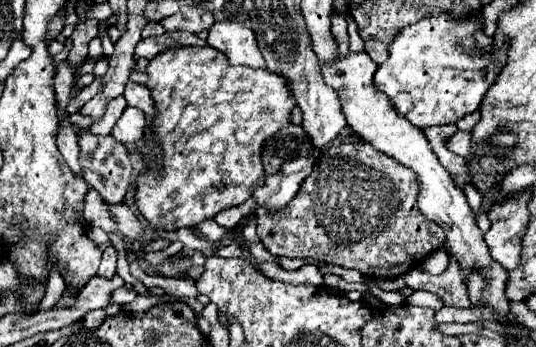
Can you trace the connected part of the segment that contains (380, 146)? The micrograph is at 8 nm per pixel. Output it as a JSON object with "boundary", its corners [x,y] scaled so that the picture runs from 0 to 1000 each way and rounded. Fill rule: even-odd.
{"boundary":[[[651,150],[647,161],[629,156],[625,173],[603,190],[603,231],[629,265],[644,346],[655,363],[655,375],[670,386],[681,409],[696,415],[707,438],[737,455],[744,473],[774,496],[782,524],[782,565],[778,565],[782,605],[789,611],[793,628],[830,657],[834,726],[856,749],[864,784],[871,784],[871,772],[886,772],[886,761],[916,784],[916,830],[909,830],[909,876],[901,882],[916,882],[931,911],[942,911],[950,899],[950,865],[938,853],[938,830],[946,818],[946,784],[938,784],[931,761],[916,761],[916,738],[909,738],[909,703],[901,692],[901,669],[886,640],[886,617],[871,588],[864,548],[849,536],[838,496],[823,478],[793,386],[778,363],[771,363],[759,340],[744,334],[729,288],[722,288],[722,277],[700,254],[696,213],[703,190],[707,184],[696,179],[681,150],[666,150],[666,156]]]}

